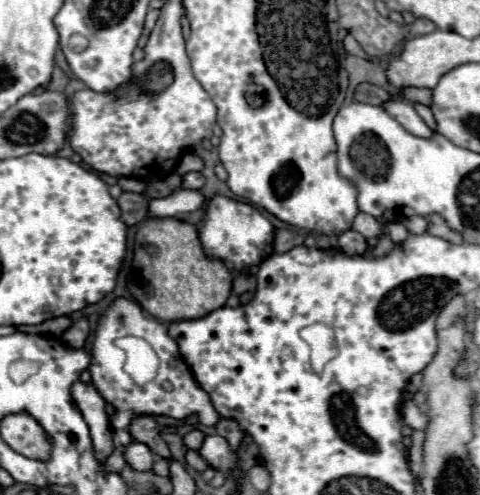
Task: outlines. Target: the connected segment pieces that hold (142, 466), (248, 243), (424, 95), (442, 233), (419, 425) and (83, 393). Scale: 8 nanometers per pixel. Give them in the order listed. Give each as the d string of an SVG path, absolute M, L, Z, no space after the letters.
M129 443L125 449L123 449L123 457L127 461L127 465L131 469L137 469L137 471L149 471L153 467L153 461L155 461L155 455L151 453L151 449L143 443Z
M213 195L205 203L205 215L199 225L201 245L207 257L231 263L235 269L245 269L259 265L269 253L274 251L274 233L271 221L253 205L229 199L225 195Z
M407 87L407 89L403 89L403 99L413 101L413 103L425 103L425 105L431 105L431 91L429 91L429 89Z
M435 213L435 215L429 215L429 227L427 227L427 231L429 231L431 235L435 235L435 237L441 237L441 239L449 241L449 243L455 243L455 245L463 243L463 237L461 237L459 233L451 231L451 229L447 227L445 219L443 219L441 215L437 215L437 213Z
M403 399L401 417L403 417L403 423L409 425L411 429L425 429L425 427L427 427L427 417L425 417L425 413L423 413L411 399Z
M75 381L71 387L73 401L77 403L85 423L89 425L93 449L97 461L105 461L113 453L113 427L109 415L105 411L105 399L97 393L97 389L89 383Z

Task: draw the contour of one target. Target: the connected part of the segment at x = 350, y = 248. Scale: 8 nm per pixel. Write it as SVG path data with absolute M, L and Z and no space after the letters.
M349 229L345 233L341 233L339 237L339 249L347 255L363 255L367 251L367 241L363 239L361 233Z

